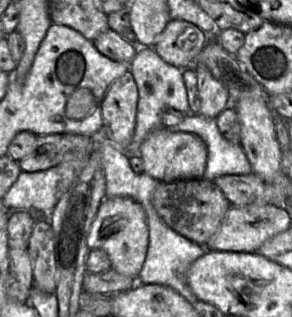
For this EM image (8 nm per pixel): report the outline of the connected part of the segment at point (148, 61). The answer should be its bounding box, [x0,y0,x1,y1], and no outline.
[122,48,190,156]

